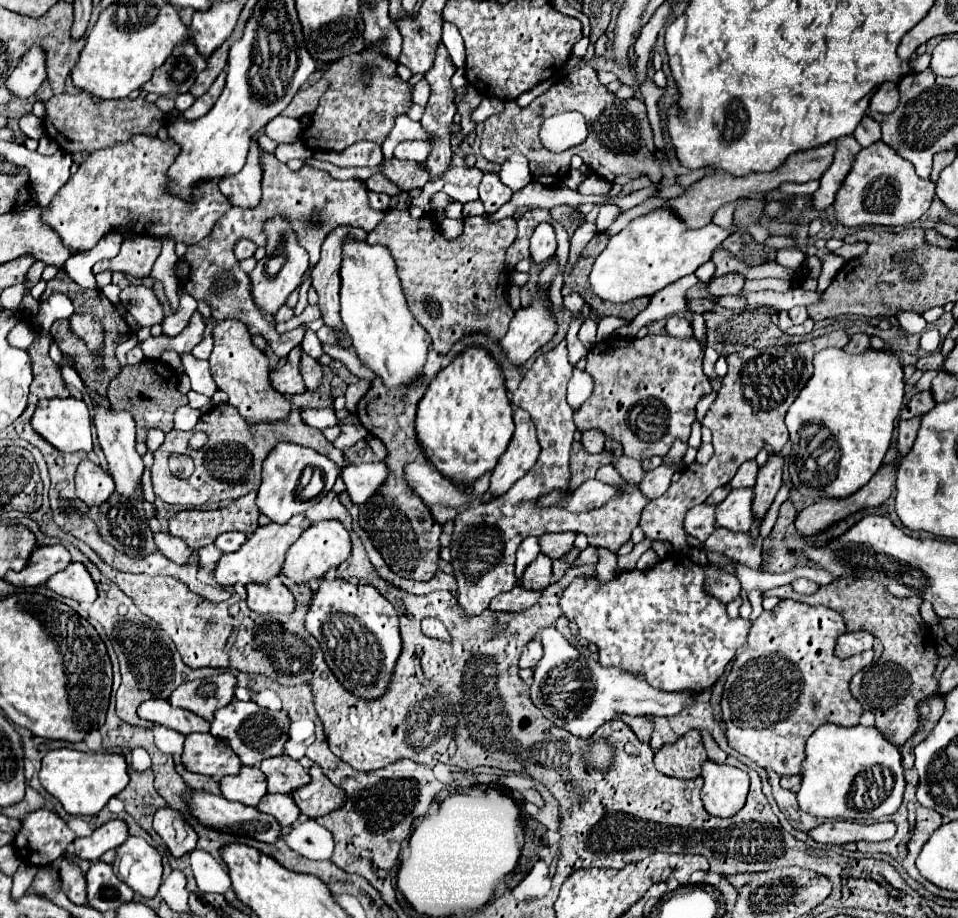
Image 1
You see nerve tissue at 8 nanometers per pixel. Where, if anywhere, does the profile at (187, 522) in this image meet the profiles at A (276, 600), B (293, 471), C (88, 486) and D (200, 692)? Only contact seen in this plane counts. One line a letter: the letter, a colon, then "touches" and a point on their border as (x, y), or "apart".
A: apart
B: touches (256, 504)
C: apart
D: apart

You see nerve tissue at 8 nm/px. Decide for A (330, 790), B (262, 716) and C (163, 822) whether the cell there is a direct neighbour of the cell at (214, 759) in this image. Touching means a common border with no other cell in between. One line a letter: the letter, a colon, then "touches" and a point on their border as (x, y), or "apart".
A: apart
B: touches (228, 745)
C: apart

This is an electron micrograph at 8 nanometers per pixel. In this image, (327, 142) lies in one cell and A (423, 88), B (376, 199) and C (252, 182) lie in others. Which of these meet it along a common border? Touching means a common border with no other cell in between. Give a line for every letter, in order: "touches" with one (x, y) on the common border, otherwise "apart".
A: touches (411, 96)
B: apart
C: apart

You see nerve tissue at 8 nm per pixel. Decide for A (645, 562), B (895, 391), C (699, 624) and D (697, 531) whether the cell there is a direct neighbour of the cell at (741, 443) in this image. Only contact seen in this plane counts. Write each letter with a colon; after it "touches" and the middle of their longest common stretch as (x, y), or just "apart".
A: touches (640, 556)
B: touches (803, 386)
C: touches (680, 552)
D: touches (685, 515)

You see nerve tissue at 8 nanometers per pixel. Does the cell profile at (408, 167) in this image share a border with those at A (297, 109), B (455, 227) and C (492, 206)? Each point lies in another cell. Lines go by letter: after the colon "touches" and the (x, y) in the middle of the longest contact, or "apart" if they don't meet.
A: apart
B: apart
C: apart

